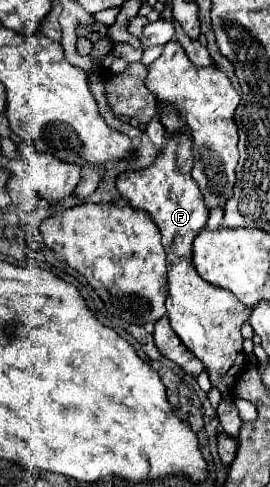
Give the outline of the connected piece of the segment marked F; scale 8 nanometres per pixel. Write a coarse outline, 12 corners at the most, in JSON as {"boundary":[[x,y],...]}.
{"boundary":[[189,135],[117,191],[167,253],[167,317],[233,401],[251,307],[195,271],[209,211]]}

